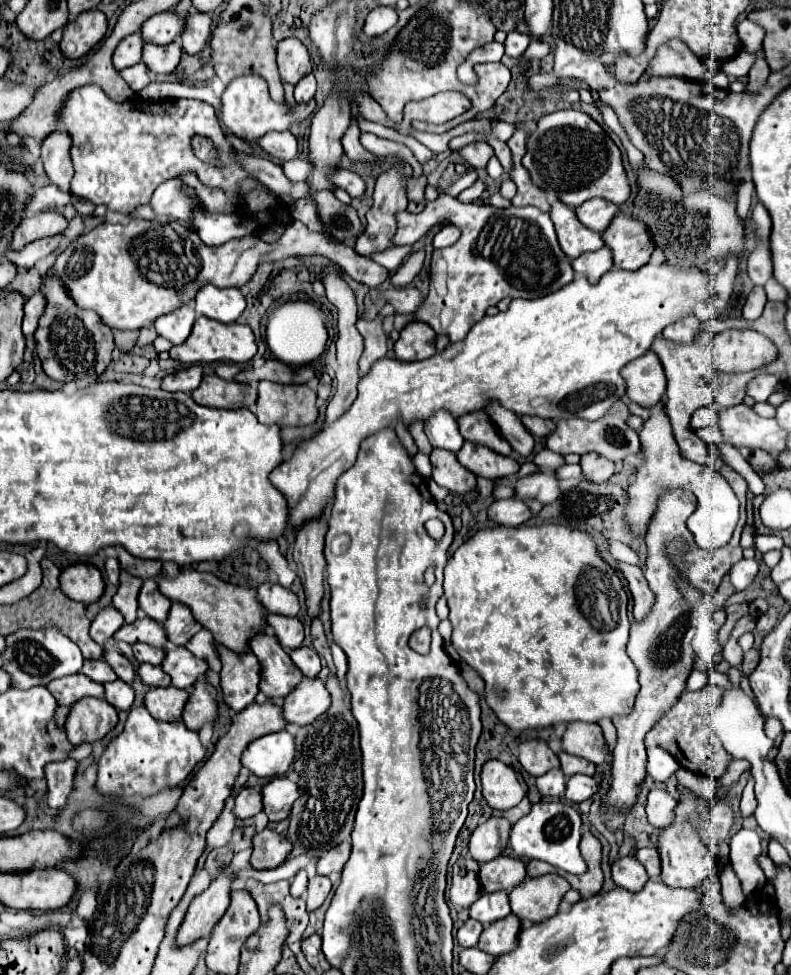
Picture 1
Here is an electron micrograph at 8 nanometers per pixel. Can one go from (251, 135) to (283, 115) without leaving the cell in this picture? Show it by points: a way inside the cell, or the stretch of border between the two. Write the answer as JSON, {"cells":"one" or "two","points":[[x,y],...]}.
{"cells":"one","points":[[267,124]]}

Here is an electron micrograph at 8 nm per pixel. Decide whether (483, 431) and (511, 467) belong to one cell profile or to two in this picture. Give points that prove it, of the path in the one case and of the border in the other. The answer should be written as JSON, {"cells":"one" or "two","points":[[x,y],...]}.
{"cells":"two","points":[[465,442],[475,443],[477,446],[487,447],[492,451],[498,452],[500,455],[514,455]]}

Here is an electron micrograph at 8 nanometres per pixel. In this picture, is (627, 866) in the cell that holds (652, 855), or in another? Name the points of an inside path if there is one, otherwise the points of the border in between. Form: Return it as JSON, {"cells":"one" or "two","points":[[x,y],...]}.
{"cells":"two","points":[[635,856],[646,868],[649,879]]}

